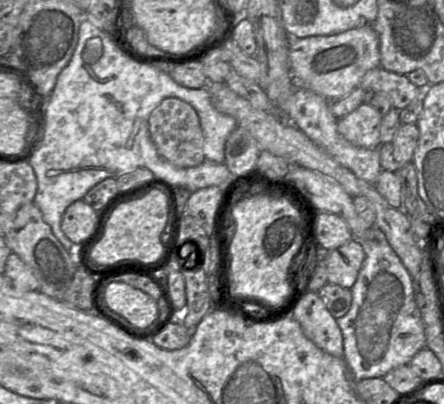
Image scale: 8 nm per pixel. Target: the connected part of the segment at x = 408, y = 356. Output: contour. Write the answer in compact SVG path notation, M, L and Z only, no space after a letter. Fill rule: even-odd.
M376 226L374 240L359 242L366 257L357 280L350 289L352 305L345 316L336 319L343 335L344 360L357 381L383 378L389 371L402 365L409 365L415 354L426 348L424 323L416 305L412 277L408 270L387 242L385 235Z

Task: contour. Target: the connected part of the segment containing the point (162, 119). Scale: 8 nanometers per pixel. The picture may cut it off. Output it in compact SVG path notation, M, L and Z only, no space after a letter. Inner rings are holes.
M167 97L152 111L149 117L149 132L158 154L176 167L195 167L206 160L199 117L190 104L179 98Z

